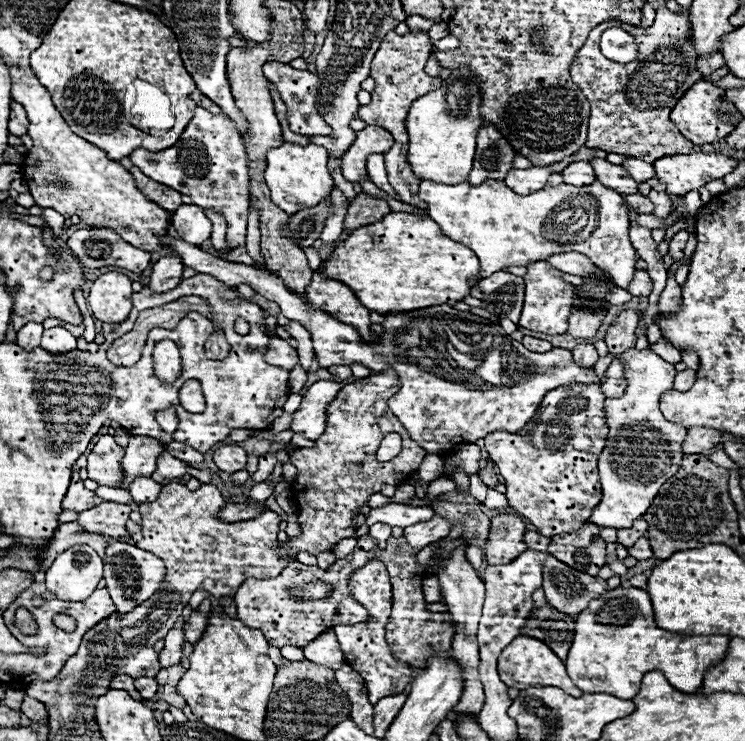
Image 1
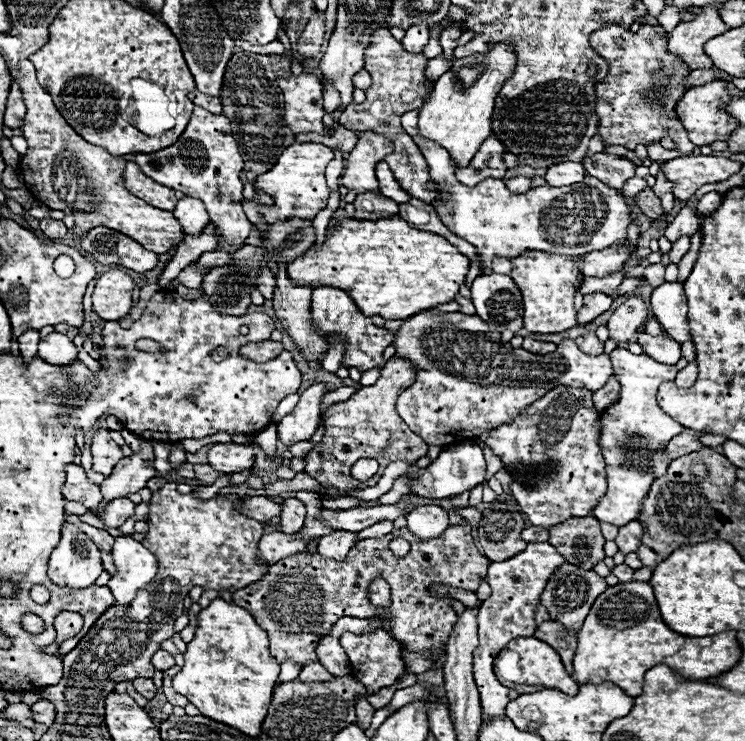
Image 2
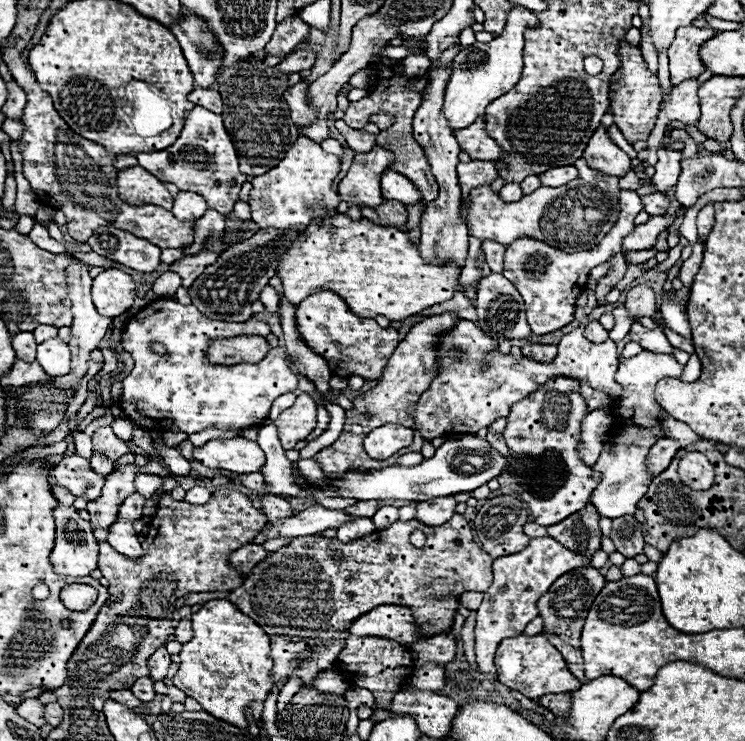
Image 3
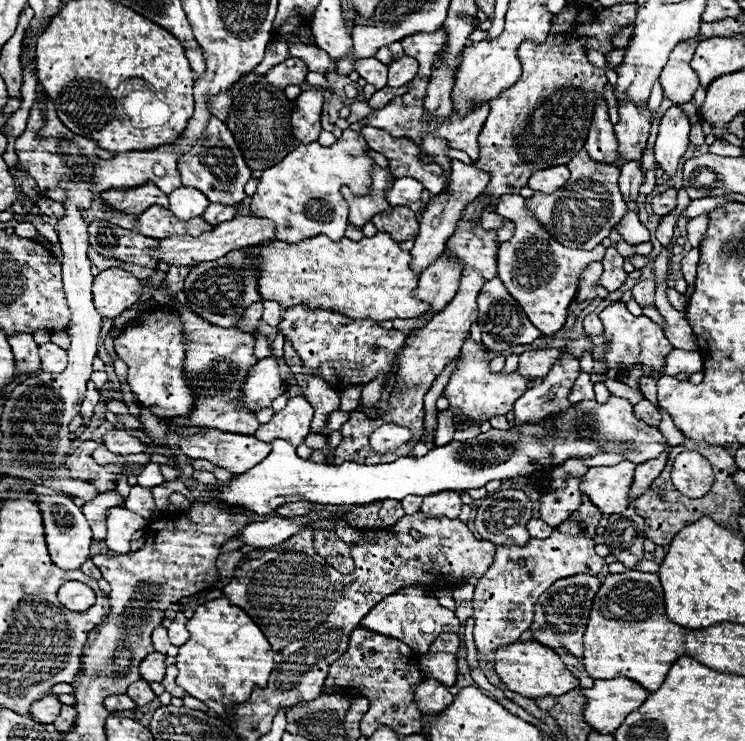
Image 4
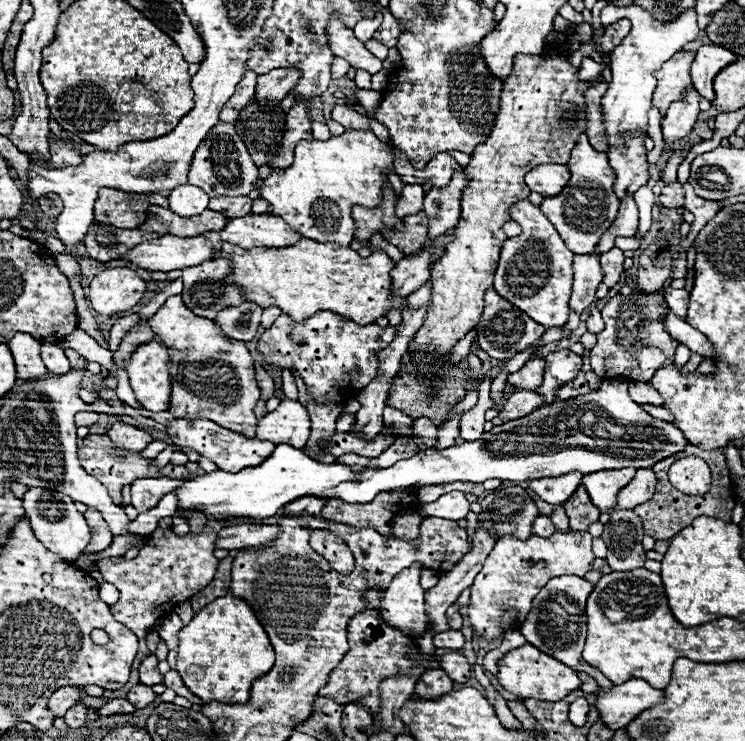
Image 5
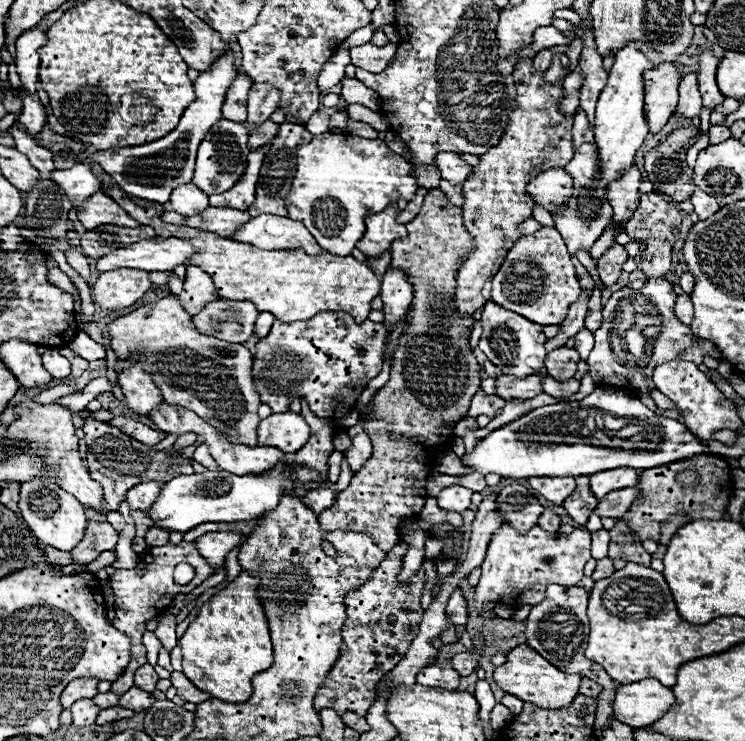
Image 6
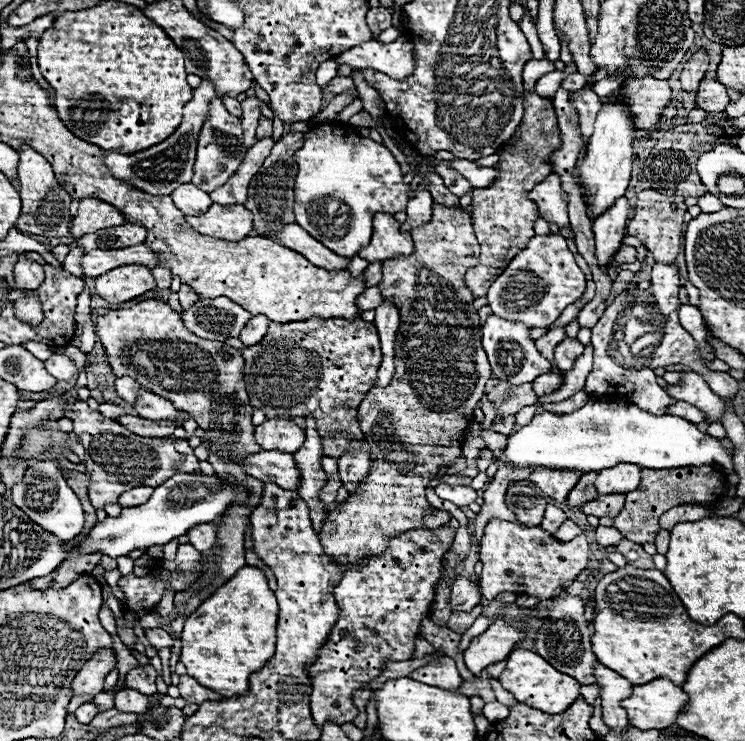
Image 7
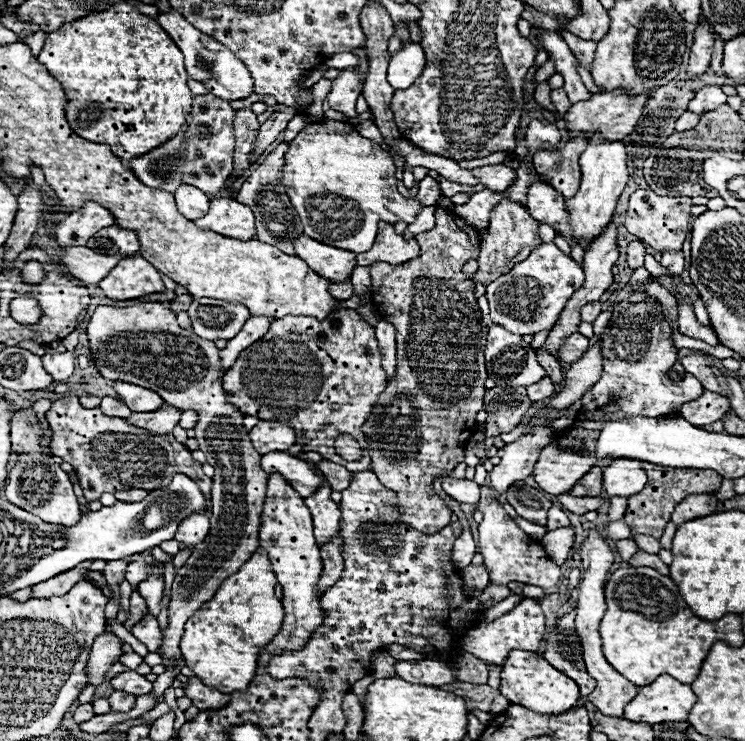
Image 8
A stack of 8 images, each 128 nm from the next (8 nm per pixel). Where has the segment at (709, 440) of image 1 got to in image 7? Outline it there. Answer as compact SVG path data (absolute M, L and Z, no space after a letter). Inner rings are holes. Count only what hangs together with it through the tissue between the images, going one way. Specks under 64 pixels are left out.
M604 494L588 504L584 504L580 510L584 514L592 514L592 516L610 516L610 518L616 518L616 514L624 508L624 500L626 496L624 494Z

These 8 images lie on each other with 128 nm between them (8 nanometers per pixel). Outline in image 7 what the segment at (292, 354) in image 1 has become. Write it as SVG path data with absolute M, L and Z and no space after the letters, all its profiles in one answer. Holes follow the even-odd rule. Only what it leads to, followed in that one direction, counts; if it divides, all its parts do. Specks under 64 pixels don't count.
M146 300L132 308L124 310L110 310L108 314L98 318L98 336L100 342L106 348L106 356L110 360L110 366L116 376L132 376L144 388L148 388L154 394L160 394L168 398L178 410L188 412L198 426L206 432L204 440L212 442L216 446L208 446L210 450L210 464L218 470L220 478L228 482L244 482L252 494L248 494L248 504L236 506L236 510L228 510L224 518L220 520L218 534L218 550L216 562L218 562L218 576L216 580L206 586L202 592L194 594L180 610L182 614L192 614L200 602L210 596L210 588L220 586L220 582L230 580L240 568L246 566L244 560L244 534L248 528L248 516L258 506L264 484L256 478L248 478L248 474L242 472L238 466L240 456L254 454L260 450L260 446L254 440L254 424L252 424L252 412L250 398L246 394L244 384L244 358L242 352L224 344L224 342L208 342L202 338L196 338L182 322L180 312L172 310L162 300Z

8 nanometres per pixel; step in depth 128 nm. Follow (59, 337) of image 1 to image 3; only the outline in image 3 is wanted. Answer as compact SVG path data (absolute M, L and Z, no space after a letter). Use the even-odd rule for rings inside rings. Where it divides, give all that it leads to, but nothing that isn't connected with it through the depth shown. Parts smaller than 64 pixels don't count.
M48 338L38 344L38 362L48 376L64 376L70 372L70 348L60 338Z

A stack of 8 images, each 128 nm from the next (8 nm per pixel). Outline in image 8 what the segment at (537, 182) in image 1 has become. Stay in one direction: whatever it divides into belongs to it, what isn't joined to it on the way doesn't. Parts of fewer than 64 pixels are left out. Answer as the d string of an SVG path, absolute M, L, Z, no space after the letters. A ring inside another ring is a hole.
M542 242L530 252L524 262L518 262L508 274L500 276L498 280L486 286L490 318L492 322L504 324L506 330L512 330L522 336L550 330L560 318L564 304L582 284L582 268L570 256L566 256L554 242Z

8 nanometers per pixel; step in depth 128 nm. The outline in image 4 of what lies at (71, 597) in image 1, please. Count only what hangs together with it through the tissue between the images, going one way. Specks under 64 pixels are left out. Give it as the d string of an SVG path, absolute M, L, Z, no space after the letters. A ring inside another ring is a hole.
M38 496L38 498L52 562L62 570L80 570L80 566L90 558L90 544L92 544L92 530L82 510L72 502L72 498L62 496Z

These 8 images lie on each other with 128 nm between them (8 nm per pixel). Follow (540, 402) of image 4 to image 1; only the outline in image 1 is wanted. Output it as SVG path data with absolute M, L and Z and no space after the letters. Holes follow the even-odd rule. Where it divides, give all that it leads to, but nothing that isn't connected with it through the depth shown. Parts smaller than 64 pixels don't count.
M572 384L572 386L560 386L556 390L550 390L540 408L536 410L536 416L520 430L520 434L504 434L504 432L492 432L488 434L486 450L492 458L492 462L498 466L500 474L506 482L506 496L510 506L528 518L540 534L544 536L556 536L564 532L576 532L582 528L592 508L600 504L602 492L598 482L598 456L606 442L606 416L604 416L604 394L600 390L600 384Z

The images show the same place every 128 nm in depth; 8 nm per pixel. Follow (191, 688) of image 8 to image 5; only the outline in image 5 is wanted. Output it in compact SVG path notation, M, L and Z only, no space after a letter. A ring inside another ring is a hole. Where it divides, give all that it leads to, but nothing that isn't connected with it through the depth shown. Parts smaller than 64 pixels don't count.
M170 670L170 672L166 672L166 674L164 674L164 686L166 686L166 688L172 688L178 696L186 698L186 700L188 700L188 702L192 702L192 704L202 702L200 698L196 698L196 694L192 694L192 692L184 686L184 682L182 682L182 678L180 678L180 674L178 674L176 670Z

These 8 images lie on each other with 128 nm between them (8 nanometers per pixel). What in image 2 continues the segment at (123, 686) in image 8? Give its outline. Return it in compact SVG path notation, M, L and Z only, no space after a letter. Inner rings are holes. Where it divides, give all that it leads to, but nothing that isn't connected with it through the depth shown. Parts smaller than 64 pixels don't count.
M156 652L152 656L152 664L156 666L156 670L168 670L170 666L174 666L174 656L170 652Z

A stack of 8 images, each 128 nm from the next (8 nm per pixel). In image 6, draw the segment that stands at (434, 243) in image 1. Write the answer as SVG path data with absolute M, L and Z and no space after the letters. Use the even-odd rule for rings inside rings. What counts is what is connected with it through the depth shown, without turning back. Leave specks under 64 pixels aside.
M94 168L98 178L102 180L102 190L106 190L132 218L136 218L140 224L152 226L158 234L158 238L168 238L168 234L176 238L188 238L194 242L200 250L196 258L188 258L188 264L200 266L204 272L208 272L214 278L216 292L220 292L226 300L250 300L256 304L260 312L268 310L276 318L284 322L296 322L296 320L308 320L316 316L318 312L348 312L354 316L358 324L362 324L370 314L372 300L380 294L382 278L374 274L370 262L358 262L354 256L336 256L324 250L318 256L306 254L302 248L296 250L260 250L256 246L240 244L230 238L216 236L214 232L200 232L196 228L186 226L174 226L162 222L164 208L160 204L154 204L152 208L144 210L136 206L130 198L122 194L120 188L114 188L112 182L104 176L100 168Z

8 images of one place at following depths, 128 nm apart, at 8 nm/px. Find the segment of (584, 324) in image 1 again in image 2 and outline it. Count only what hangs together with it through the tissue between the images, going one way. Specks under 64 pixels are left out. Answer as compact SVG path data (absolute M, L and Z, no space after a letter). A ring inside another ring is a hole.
M586 294L584 296L584 304L578 310L578 314L576 314L578 324L592 322L600 314L604 314L610 308L610 304L612 304L612 298L606 296L606 294Z

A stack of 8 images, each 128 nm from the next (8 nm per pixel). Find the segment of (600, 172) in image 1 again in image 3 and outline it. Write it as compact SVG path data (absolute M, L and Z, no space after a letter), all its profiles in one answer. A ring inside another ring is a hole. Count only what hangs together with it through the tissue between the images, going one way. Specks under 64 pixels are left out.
M600 126L596 134L590 138L584 150L584 160L592 170L602 172L604 176L622 178L628 170L632 170L632 160L608 138L604 126Z

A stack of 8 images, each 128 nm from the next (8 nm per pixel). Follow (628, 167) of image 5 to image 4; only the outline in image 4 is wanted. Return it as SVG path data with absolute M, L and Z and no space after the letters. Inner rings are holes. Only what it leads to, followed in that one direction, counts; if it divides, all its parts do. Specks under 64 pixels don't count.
M622 100L618 104L620 120L614 126L616 138L620 142L620 166L636 160L640 162L642 150L650 134L650 108L648 104L634 104L632 100Z

